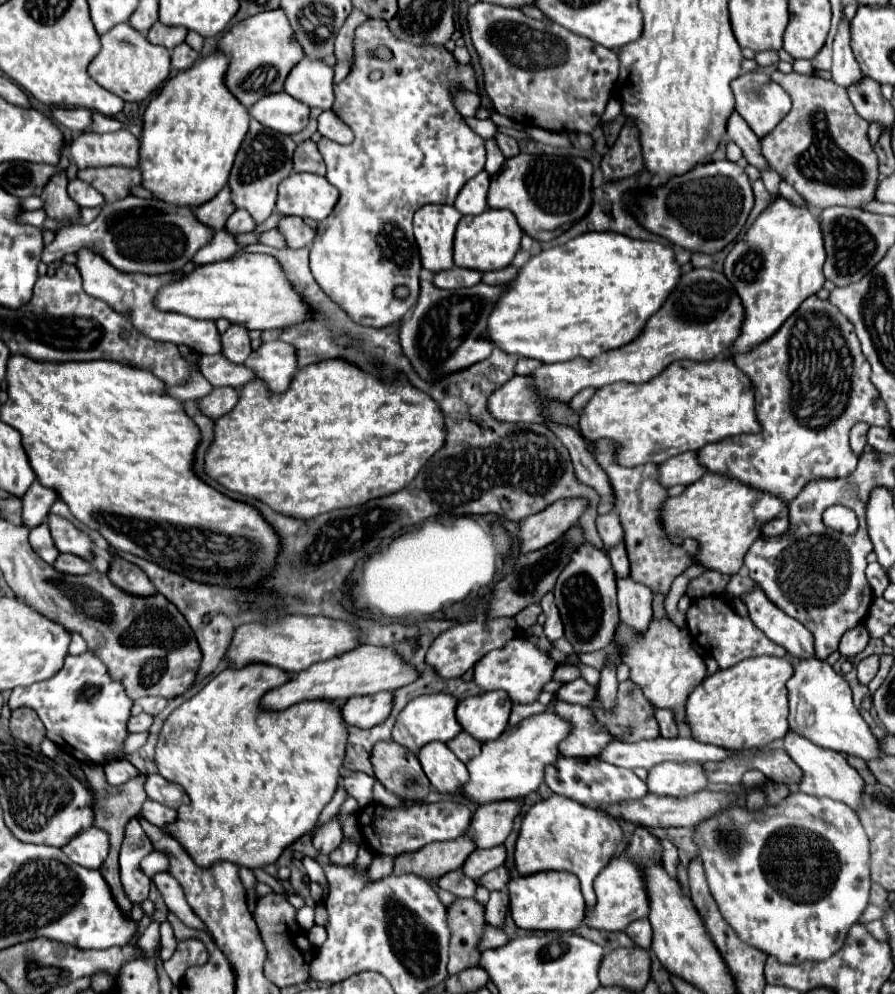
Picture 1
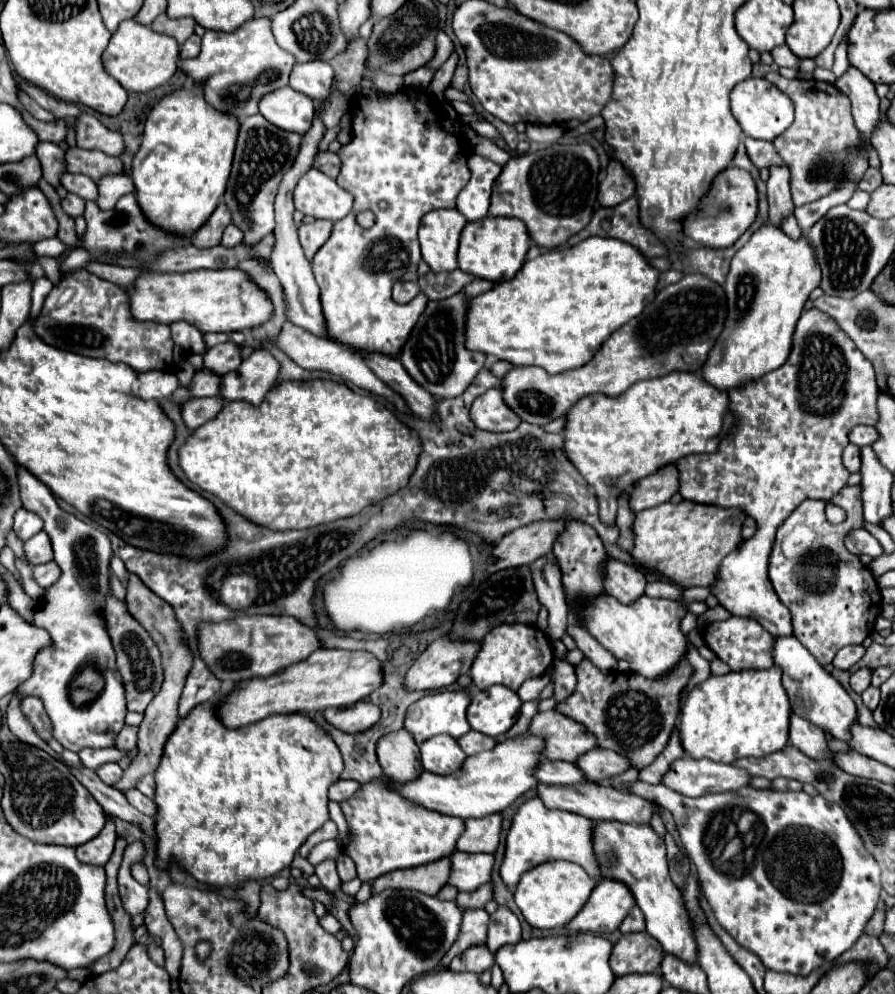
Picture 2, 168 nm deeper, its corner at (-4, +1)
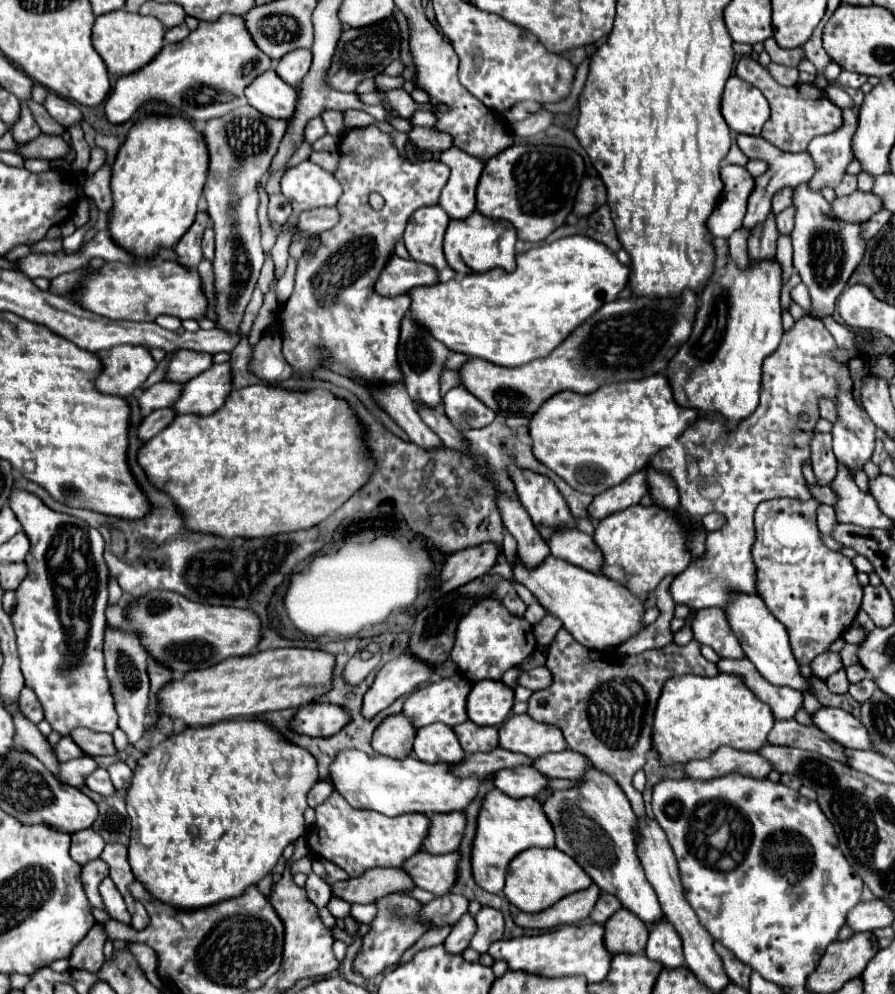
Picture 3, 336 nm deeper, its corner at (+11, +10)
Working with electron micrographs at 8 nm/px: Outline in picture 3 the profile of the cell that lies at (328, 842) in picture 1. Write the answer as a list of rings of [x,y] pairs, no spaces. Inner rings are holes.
[[[311,873],[311,875],[307,877],[305,891],[307,891],[307,895],[309,895],[309,901],[311,901],[317,909],[323,909],[323,907],[329,903],[329,899],[331,899],[331,889],[329,889],[329,885],[327,885],[325,881],[321,881],[315,873]]]

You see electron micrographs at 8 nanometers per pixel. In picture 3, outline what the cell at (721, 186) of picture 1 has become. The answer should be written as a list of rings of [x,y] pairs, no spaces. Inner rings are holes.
[[[725,165],[721,169],[721,179],[725,183],[725,197],[711,213],[707,227],[713,237],[729,239],[731,233],[741,227],[747,199],[755,189],[755,179],[745,167],[739,165]]]

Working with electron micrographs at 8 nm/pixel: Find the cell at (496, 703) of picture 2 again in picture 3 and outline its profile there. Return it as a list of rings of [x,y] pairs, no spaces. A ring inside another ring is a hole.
[[[479,681],[467,699],[469,719],[477,725],[499,727],[513,707],[513,689],[501,681]]]

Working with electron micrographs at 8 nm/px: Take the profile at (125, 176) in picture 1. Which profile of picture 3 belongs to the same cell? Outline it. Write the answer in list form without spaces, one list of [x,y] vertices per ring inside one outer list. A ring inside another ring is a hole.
[[[41,133],[37,139],[25,143],[25,145],[17,145],[17,153],[21,157],[35,157],[35,159],[63,159],[69,153],[69,145],[57,137],[57,135],[45,135]]]

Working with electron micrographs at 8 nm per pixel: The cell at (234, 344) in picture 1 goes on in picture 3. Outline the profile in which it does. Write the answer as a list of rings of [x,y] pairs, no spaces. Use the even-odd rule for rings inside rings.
[[[183,349],[171,357],[171,361],[167,365],[165,379],[173,381],[173,383],[187,383],[201,371],[209,369],[211,365],[213,365],[213,361],[211,361],[209,353],[195,353],[195,351]]]

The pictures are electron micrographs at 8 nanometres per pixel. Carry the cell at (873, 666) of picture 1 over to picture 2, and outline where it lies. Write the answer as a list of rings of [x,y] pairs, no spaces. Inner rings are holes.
[[[860,668],[852,674],[850,678],[850,686],[854,692],[862,694],[868,686],[870,686],[870,680],[872,680],[872,668]]]

